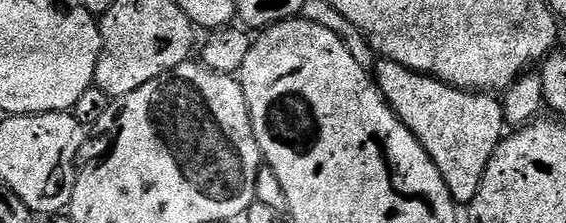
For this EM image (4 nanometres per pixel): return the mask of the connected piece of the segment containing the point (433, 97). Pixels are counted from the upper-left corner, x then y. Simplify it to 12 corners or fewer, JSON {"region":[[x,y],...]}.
{"region":[[394,61],[377,88],[461,207],[507,133],[492,92]]}

